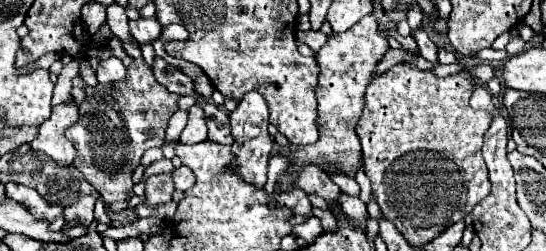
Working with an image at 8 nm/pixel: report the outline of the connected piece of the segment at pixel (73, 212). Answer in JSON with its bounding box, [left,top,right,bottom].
[64,197,96,227]

